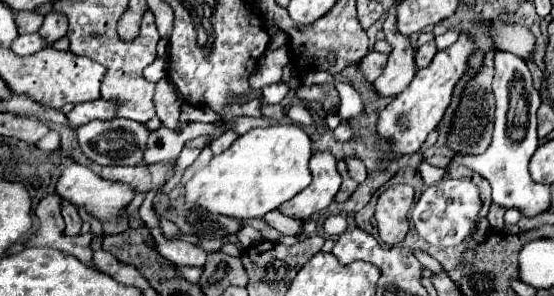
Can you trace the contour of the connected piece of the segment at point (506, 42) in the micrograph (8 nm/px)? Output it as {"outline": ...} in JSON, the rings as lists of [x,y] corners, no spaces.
{"outline":[[[496,23],[494,41],[498,49],[510,51],[522,59],[528,59],[534,49],[534,35],[526,27],[510,23]]]}

